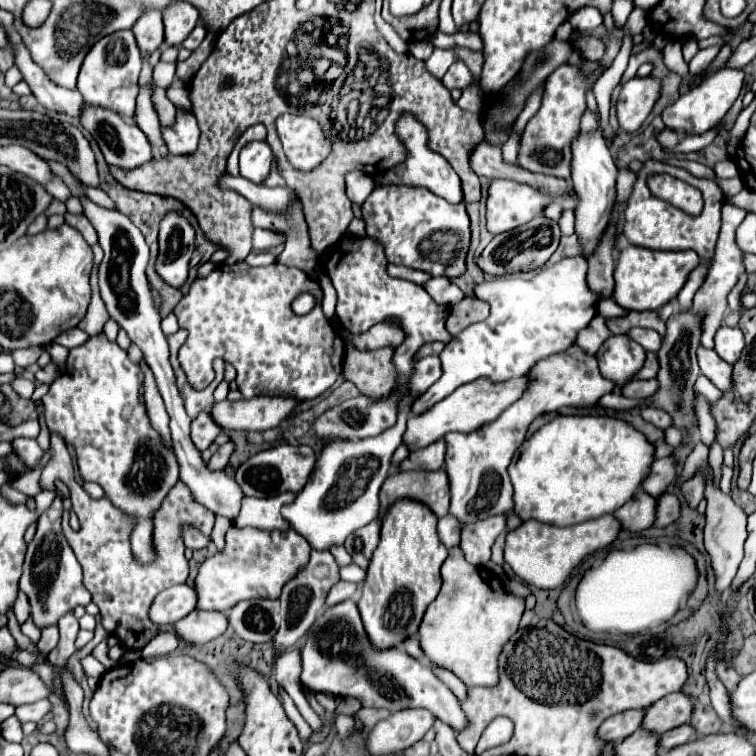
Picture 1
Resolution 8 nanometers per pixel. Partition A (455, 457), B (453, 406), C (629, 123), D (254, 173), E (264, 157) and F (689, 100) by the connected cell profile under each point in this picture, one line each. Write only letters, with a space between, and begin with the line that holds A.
A
B
C
D E
F

